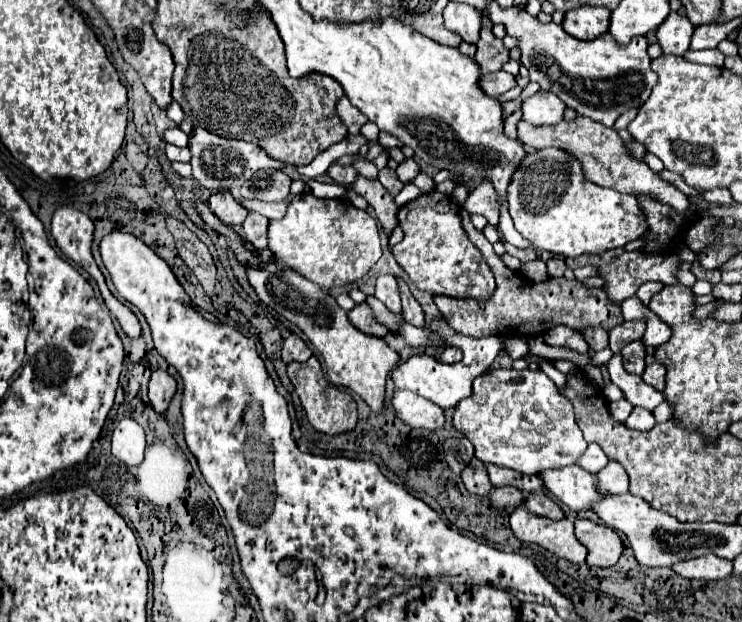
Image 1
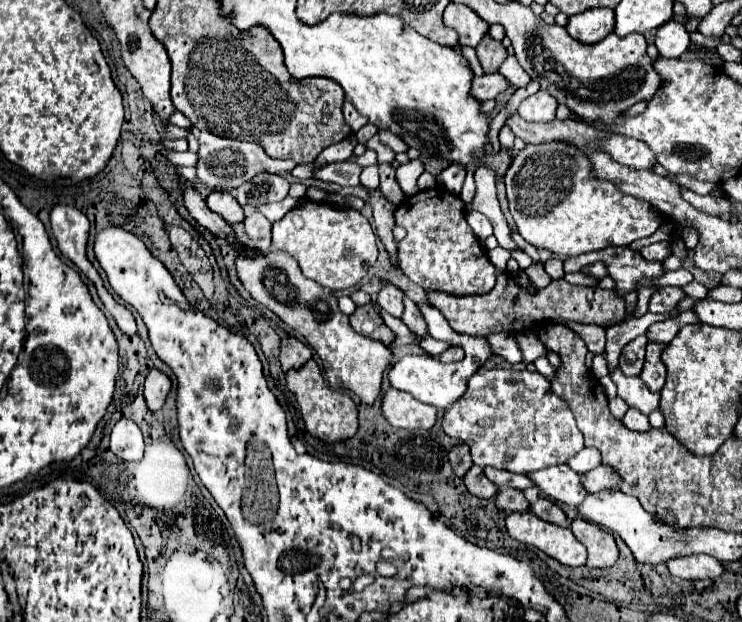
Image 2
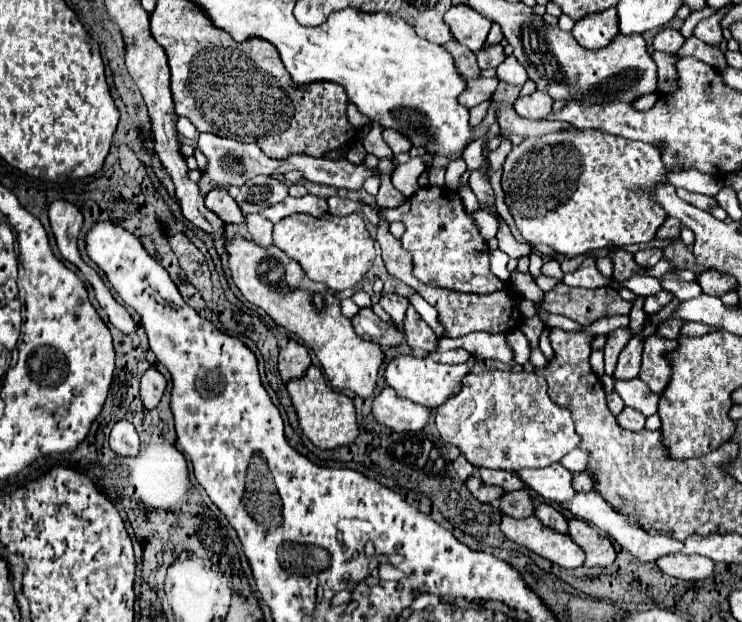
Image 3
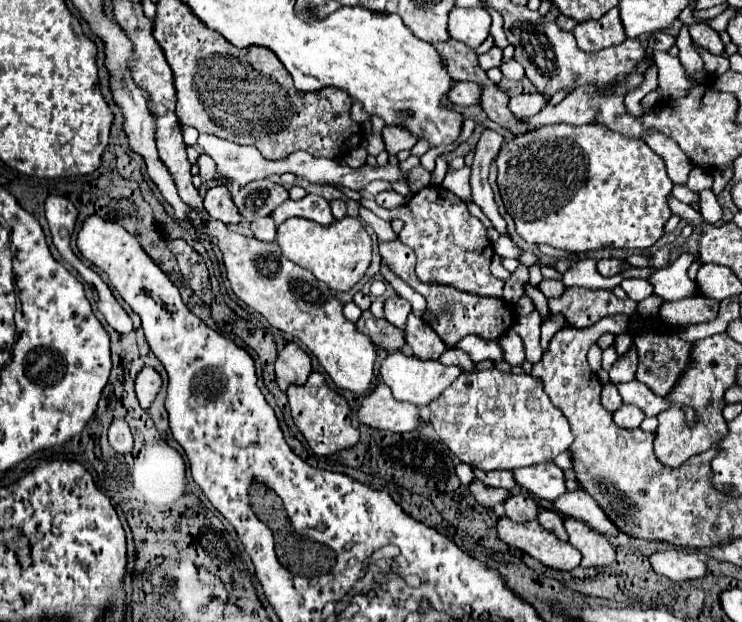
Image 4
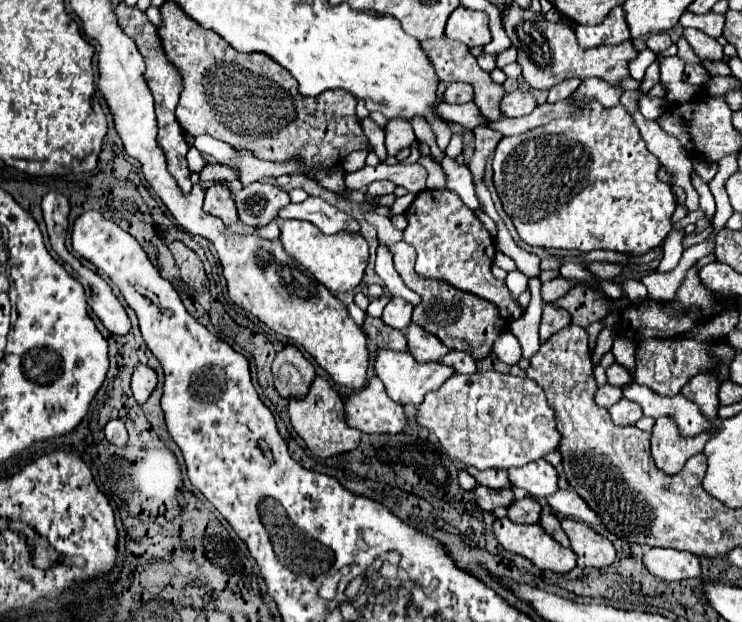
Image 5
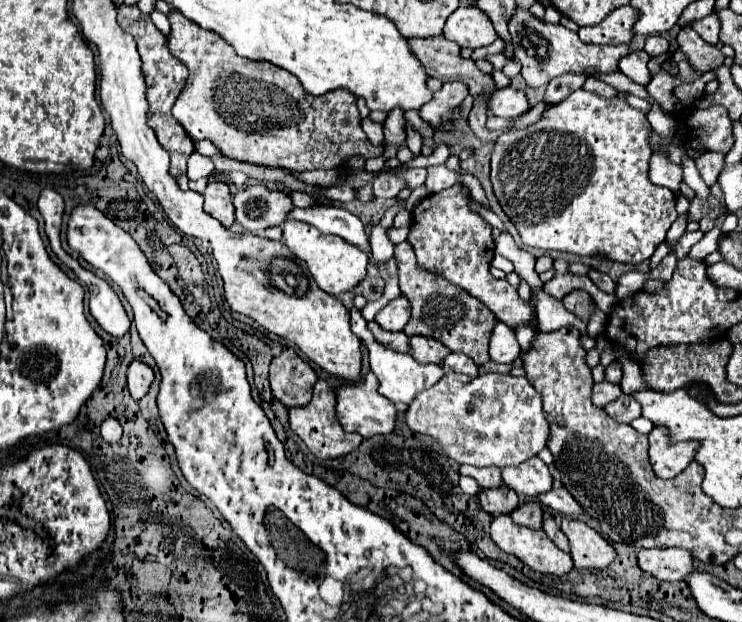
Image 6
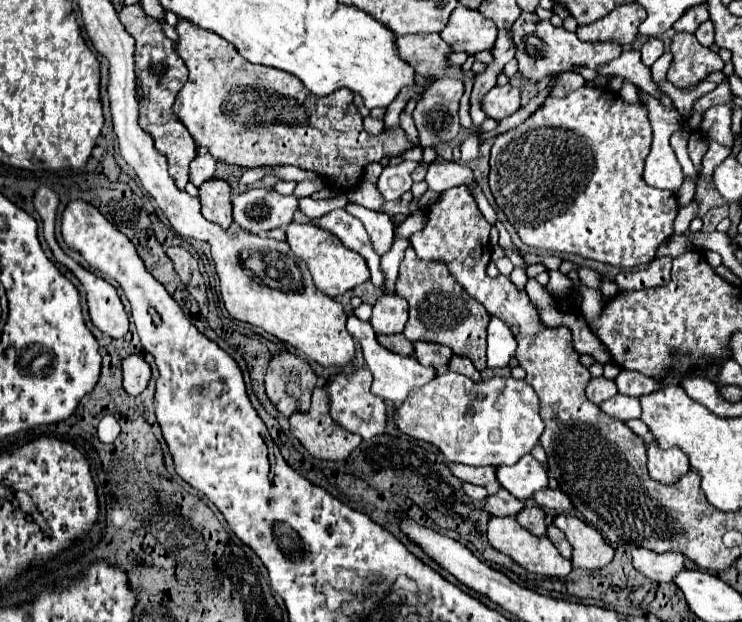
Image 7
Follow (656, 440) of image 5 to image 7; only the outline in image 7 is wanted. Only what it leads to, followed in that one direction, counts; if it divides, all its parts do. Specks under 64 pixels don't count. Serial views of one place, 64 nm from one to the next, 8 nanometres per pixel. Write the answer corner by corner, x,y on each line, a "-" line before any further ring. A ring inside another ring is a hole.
648,444
648,474
662,484
674,484
688,472
688,456
678,448
660,450
656,444

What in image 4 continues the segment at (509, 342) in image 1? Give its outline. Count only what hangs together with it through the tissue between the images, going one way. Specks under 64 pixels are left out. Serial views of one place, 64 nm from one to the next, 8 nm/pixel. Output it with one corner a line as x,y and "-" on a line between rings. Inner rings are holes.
466,336
453,348
468,352
474,362
482,362
482,360
488,360
488,358
502,360
502,350
498,346
498,340
488,342
488,340
478,340
478,336

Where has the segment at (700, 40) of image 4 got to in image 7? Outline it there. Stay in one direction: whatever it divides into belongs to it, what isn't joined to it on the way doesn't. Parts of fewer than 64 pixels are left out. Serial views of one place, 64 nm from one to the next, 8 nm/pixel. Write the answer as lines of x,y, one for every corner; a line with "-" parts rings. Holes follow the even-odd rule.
676,34
672,38
670,52
672,64
666,76
680,90
694,86
702,82
710,72
720,72
724,68
722,58
710,48
704,48
694,34

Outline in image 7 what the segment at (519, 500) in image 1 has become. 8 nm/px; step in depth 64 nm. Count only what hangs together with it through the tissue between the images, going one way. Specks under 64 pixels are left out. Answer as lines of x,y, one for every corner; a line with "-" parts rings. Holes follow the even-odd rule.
526,506
520,516
516,516
516,520
520,522
520,526
524,526
530,534
534,536
546,536
546,514
542,508
536,506

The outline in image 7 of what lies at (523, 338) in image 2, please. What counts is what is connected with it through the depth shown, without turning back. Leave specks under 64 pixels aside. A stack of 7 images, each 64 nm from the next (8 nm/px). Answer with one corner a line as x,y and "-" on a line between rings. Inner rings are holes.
490,316
488,322
488,368
502,368
508,366
510,358
514,356
516,340
510,328
500,322
496,316

